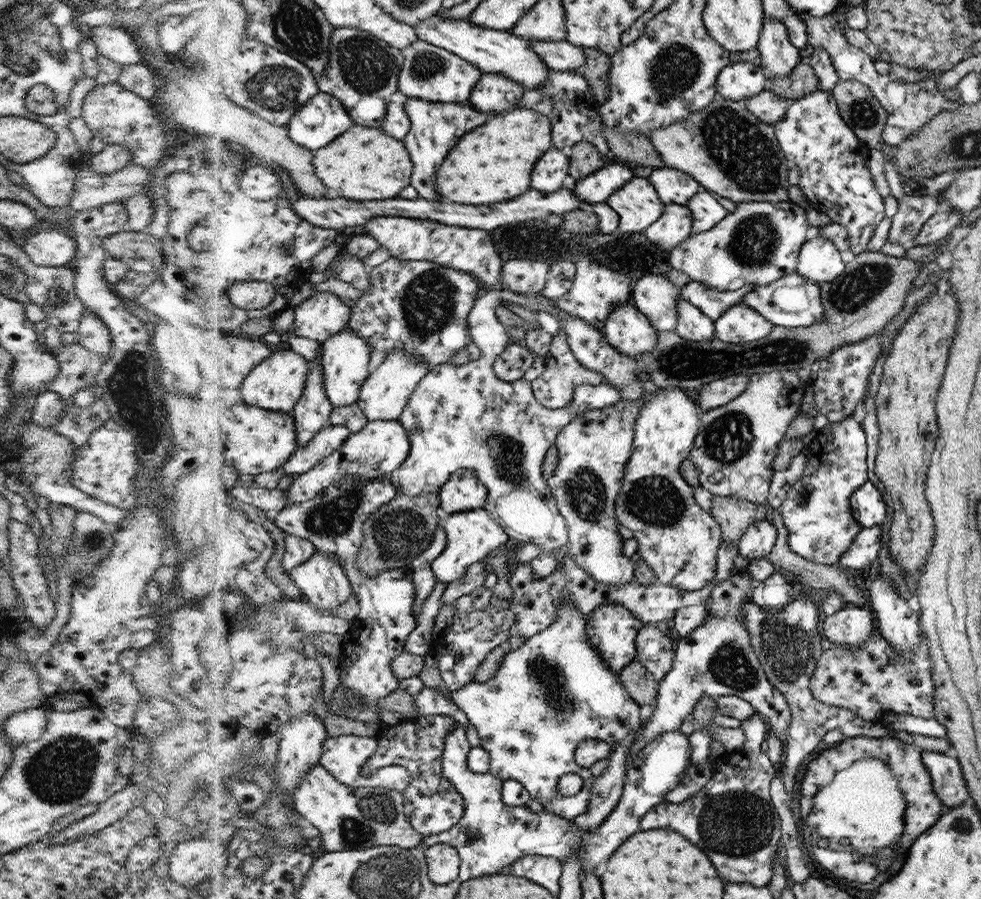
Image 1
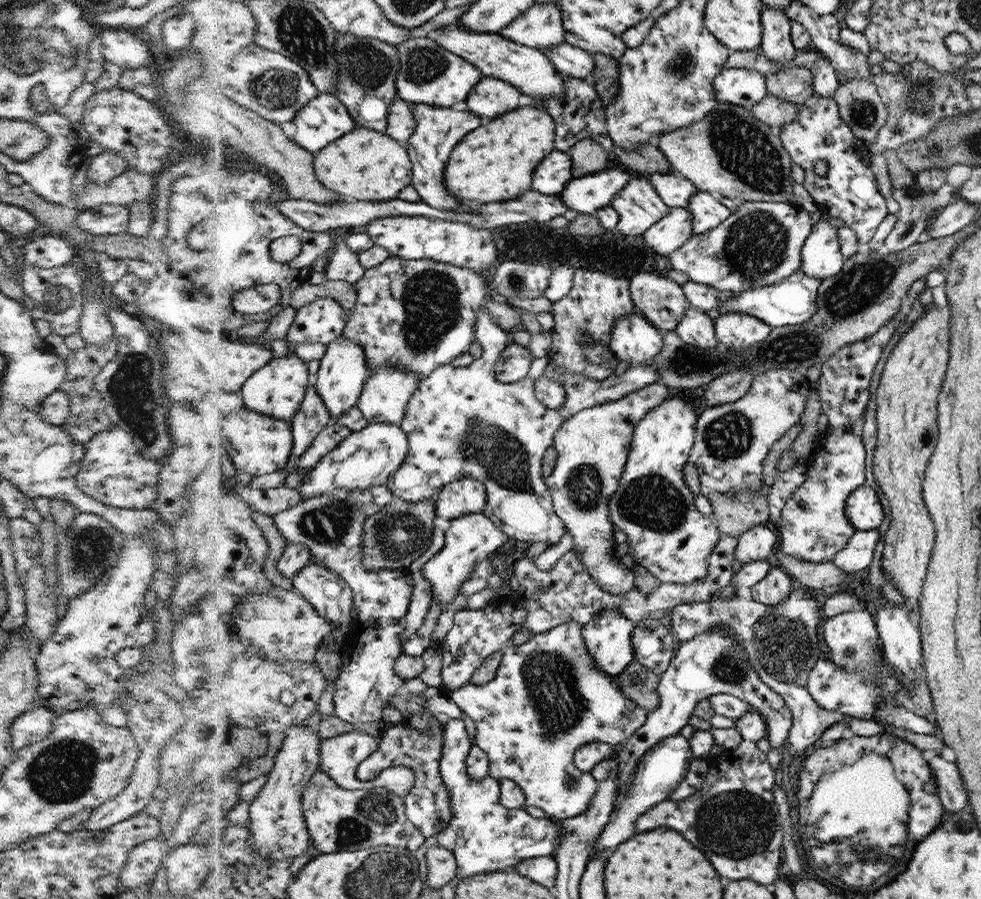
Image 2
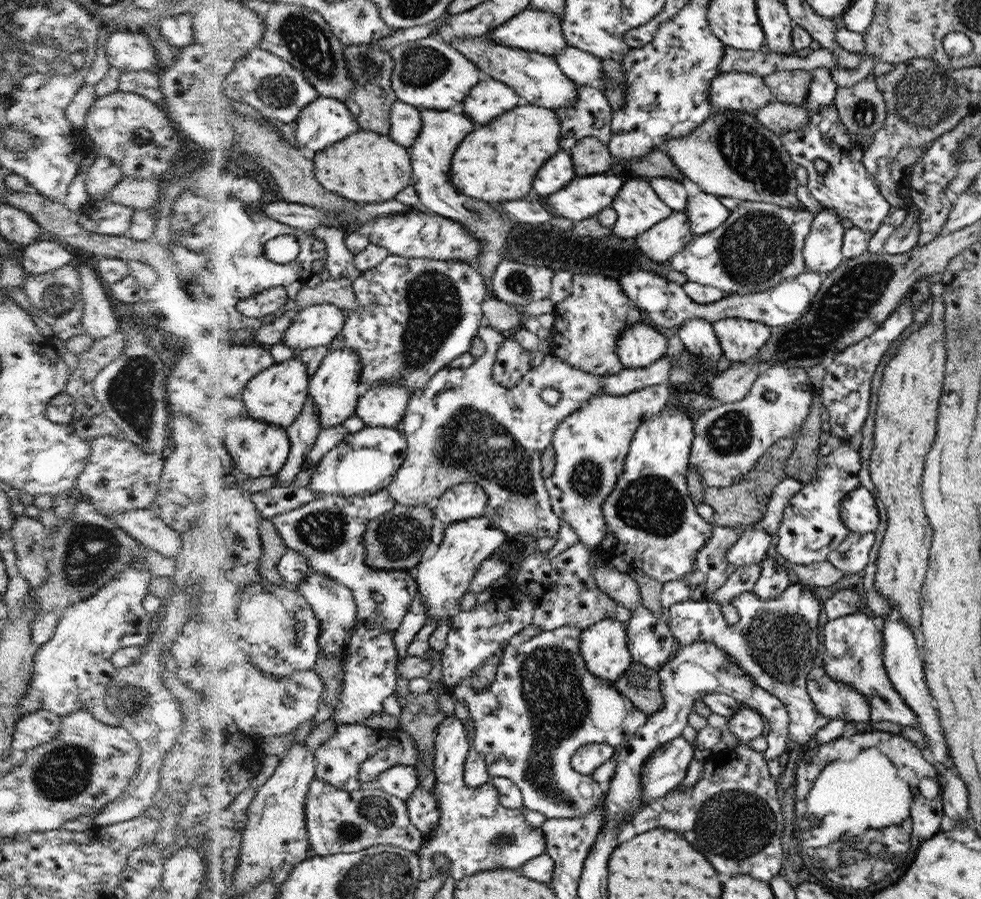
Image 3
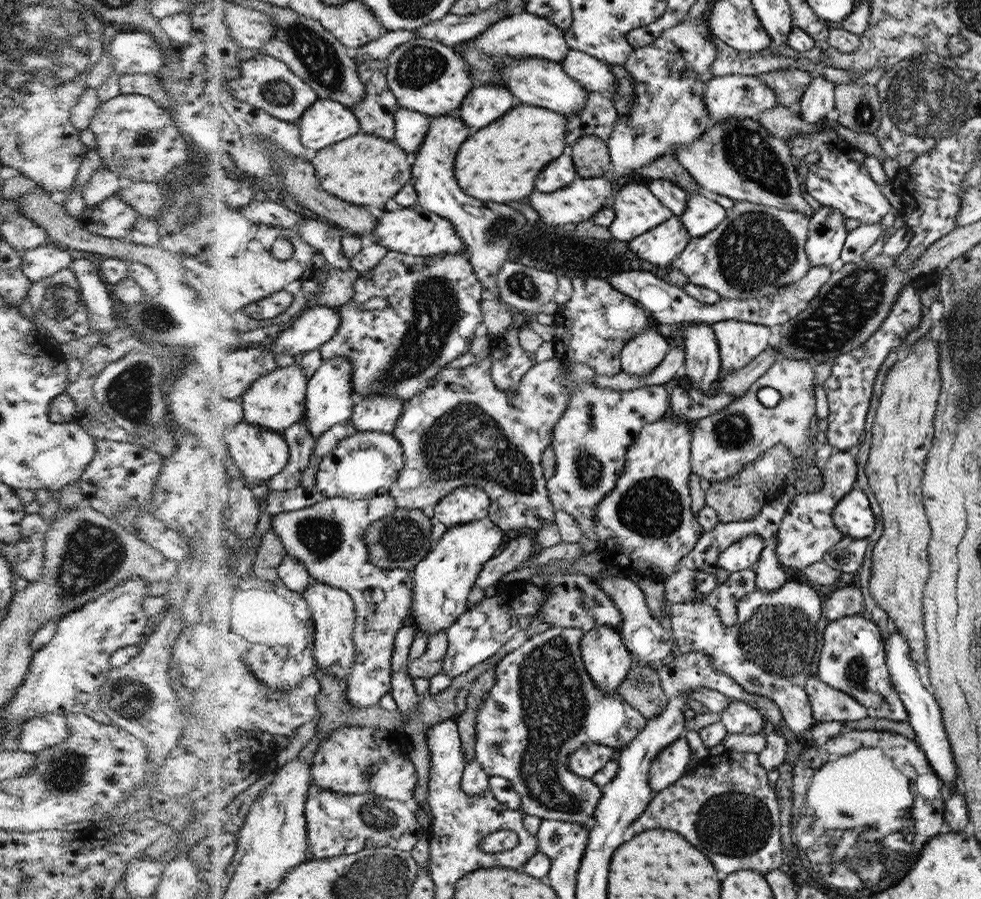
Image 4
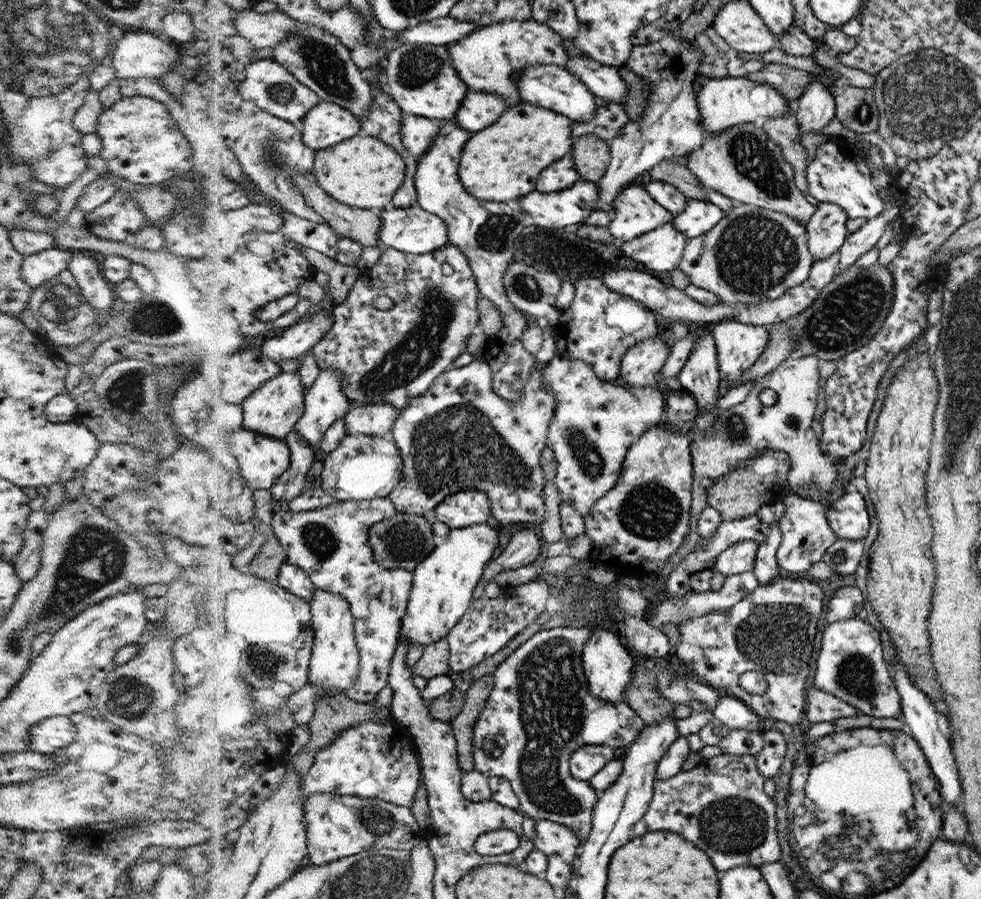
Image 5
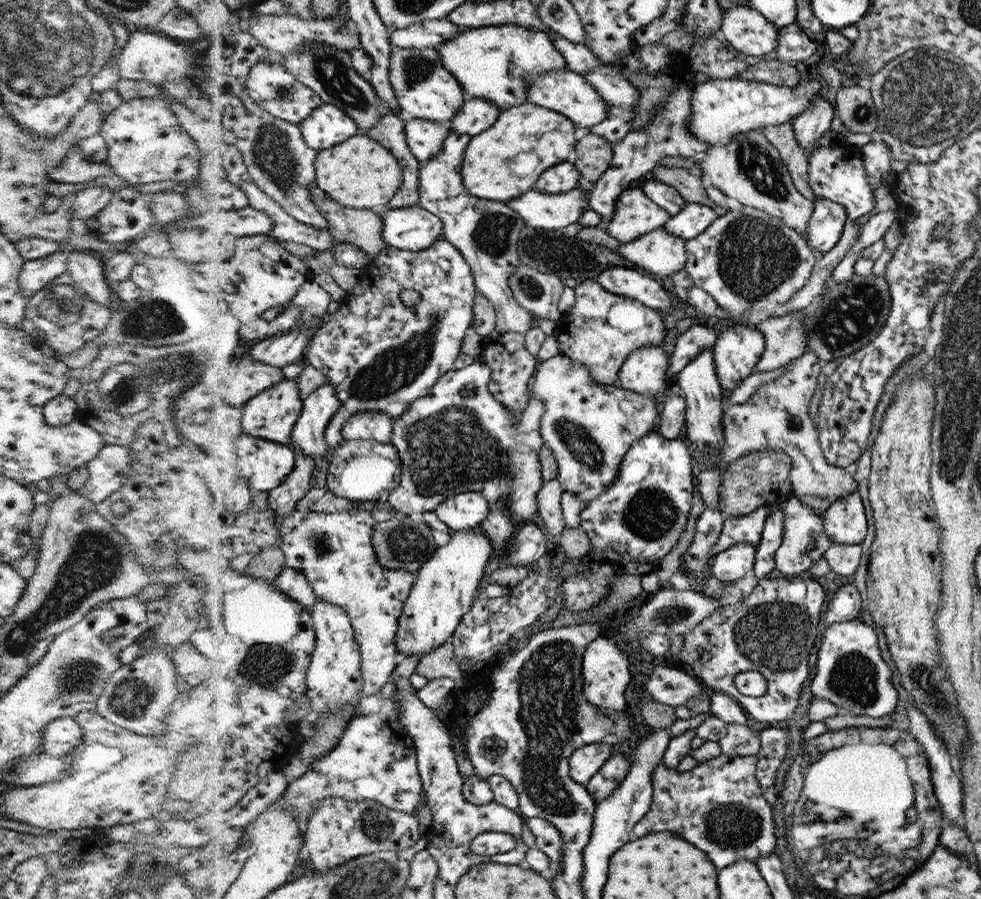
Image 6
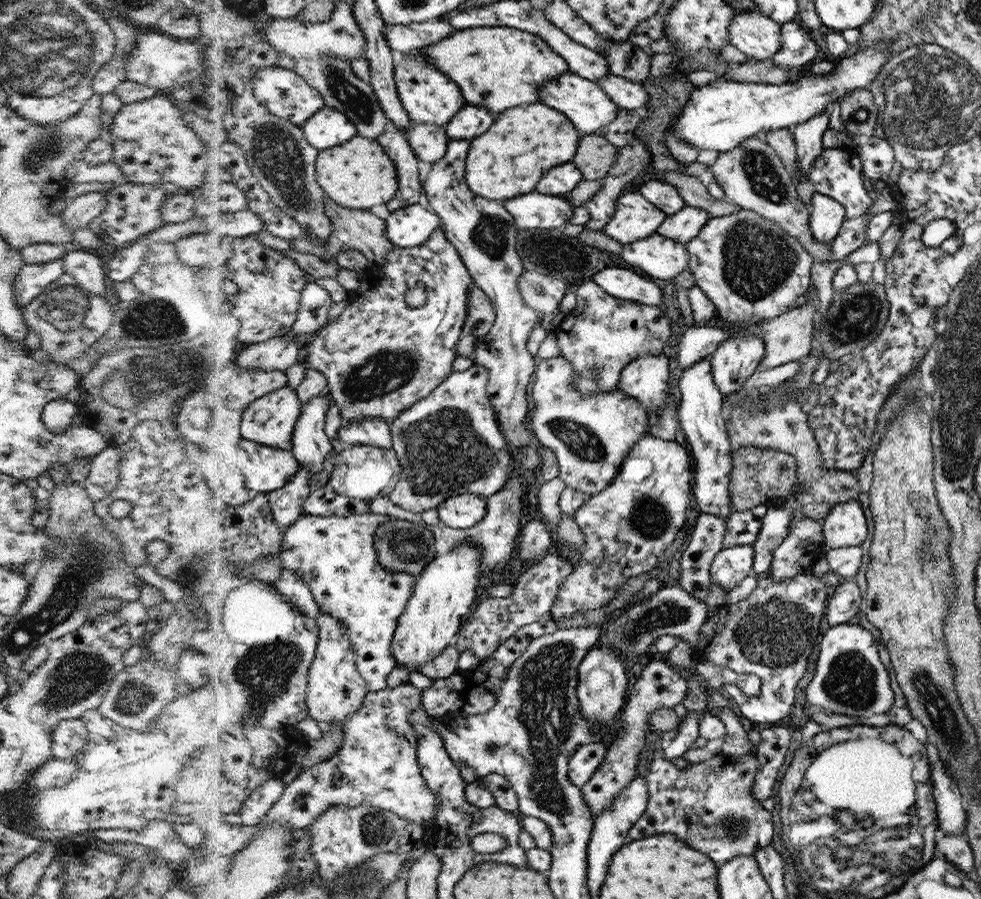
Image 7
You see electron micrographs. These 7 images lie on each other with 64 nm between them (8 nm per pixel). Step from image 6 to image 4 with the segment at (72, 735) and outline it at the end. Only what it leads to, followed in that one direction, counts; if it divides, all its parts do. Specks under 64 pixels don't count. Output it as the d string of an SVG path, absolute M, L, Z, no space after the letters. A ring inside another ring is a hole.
M44 713L31 718L21 727L18 748L34 753L64 742L71 730L65 715Z

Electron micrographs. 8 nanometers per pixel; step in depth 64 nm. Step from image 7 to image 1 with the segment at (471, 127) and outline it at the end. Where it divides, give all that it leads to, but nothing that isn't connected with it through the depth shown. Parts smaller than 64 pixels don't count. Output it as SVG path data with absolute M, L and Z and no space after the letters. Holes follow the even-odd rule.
M484 72L468 102L480 112L504 113L515 108L517 101L523 97L523 91L521 84L507 76Z

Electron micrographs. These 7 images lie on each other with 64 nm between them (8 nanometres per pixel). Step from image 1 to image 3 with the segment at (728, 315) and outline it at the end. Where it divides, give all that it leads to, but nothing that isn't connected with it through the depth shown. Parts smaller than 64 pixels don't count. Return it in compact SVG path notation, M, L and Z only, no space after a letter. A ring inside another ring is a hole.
M725 318L713 323L724 357L733 366L756 357L771 338L772 328L760 321Z

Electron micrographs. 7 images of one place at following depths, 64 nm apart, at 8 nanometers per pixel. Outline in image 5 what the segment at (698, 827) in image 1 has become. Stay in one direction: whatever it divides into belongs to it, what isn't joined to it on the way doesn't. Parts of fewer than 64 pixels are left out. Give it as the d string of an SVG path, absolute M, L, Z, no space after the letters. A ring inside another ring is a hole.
M721 694L717 705L712 710L716 719L723 722L729 729L758 730L758 715L735 697ZM754 755L740 756L746 764L716 764L712 776L712 766L706 766L706 761L698 764L689 771L680 771L678 774L655 781L655 794L647 814L635 824L636 837L648 832L668 831L684 836L696 848L704 848L712 860L716 860L716 868L722 872L728 872L732 868L740 866L752 866L762 868L764 864L780 862L780 844L776 836L776 806L774 802L764 794L764 777L756 770Z

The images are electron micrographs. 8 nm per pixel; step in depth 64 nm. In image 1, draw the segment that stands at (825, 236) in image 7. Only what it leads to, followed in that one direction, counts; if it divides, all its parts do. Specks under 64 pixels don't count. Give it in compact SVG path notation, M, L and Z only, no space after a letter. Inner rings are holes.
M822 235L807 239L799 255L796 273L815 283L829 283L846 270L840 250Z

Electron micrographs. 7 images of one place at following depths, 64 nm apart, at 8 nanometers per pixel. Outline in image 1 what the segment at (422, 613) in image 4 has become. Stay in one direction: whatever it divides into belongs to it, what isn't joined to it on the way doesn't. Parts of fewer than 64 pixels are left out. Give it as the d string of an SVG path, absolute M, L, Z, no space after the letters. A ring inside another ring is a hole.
M485 507L476 511L447 515L444 528L447 530L449 543L446 550L433 562L433 569L439 582L445 582L446 588L463 578L471 564L486 560L510 538Z

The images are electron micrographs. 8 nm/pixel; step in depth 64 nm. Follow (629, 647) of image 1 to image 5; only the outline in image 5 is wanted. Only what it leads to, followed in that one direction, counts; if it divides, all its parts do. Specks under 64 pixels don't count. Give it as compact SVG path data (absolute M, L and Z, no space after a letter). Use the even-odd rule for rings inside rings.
M600 626L593 629L584 644L583 669L590 682L590 691L594 696L614 704L622 702L622 694L625 694L626 684L630 683L630 672L634 666L628 651L626 646L620 644L620 640L614 634L610 634L610 631L600 629Z

